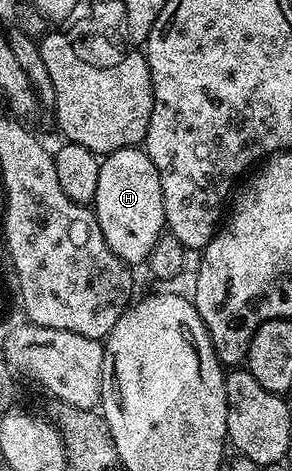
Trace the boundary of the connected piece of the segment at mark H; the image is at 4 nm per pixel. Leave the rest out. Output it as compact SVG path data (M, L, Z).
M124 147L101 159L99 186L95 189L91 210L99 221L99 229L103 229L103 241L107 241L115 257L130 265L148 260L166 225L159 173L144 149Z

